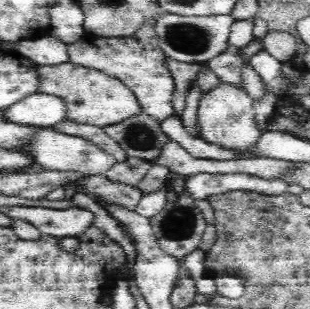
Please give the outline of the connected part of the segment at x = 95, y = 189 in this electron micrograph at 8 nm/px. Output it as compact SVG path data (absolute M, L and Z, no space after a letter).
M97 174L84 181L78 181L78 185L85 186L92 194L100 196L106 203L118 203L130 210L135 210L145 195L141 187L110 180L104 174Z

